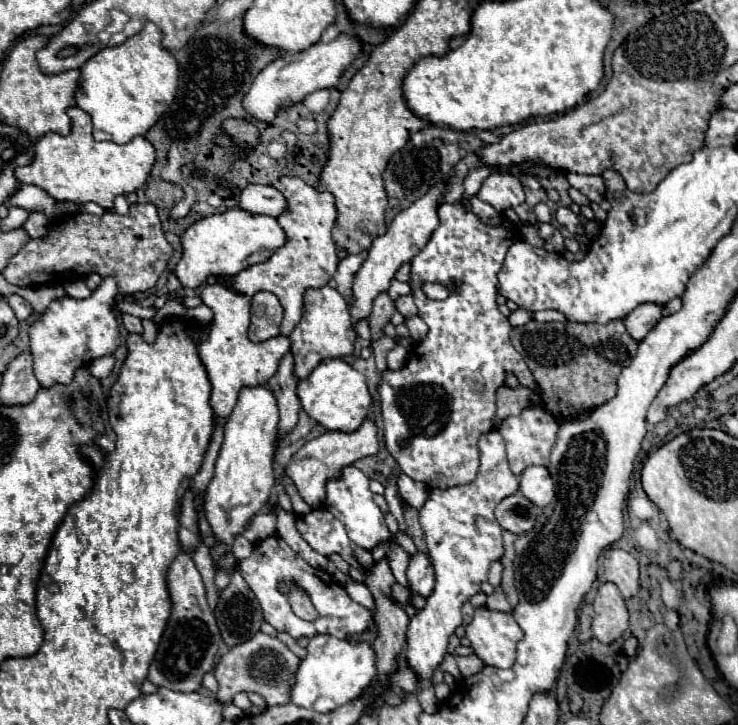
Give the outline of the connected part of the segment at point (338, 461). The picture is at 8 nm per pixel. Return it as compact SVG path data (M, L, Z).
M366 420L356 432L326 432L320 438L306 442L294 456L292 462L286 466L284 474L296 484L302 500L312 508L322 508L326 500L324 484L328 478L336 478L340 468L350 466L354 460L376 454L378 452L378 438L376 438L376 426L374 422Z

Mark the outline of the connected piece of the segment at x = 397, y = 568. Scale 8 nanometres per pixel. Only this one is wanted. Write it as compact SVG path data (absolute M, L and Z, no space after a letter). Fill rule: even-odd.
M392 544L390 550L388 550L388 554L390 554L390 556L386 556L386 558L390 560L390 568L392 568L392 574L394 574L396 582L398 582L400 586L404 586L406 590L410 590L410 584L406 582L406 580L408 580L408 578L406 578L406 566L408 566L408 560L410 560L408 552L406 552L404 548L400 548L398 544Z

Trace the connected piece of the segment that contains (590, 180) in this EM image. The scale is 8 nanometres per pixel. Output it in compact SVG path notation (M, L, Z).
M566 174L570 186L578 188L582 194L586 194L592 202L600 202L604 198L604 180L594 174Z

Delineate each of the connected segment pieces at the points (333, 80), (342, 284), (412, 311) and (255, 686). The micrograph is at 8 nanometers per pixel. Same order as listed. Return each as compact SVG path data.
M340 34L330 44L316 42L308 50L302 50L296 54L286 52L286 54L278 56L252 82L248 96L244 96L244 110L260 122L272 122L280 110L294 106L304 96L312 94L316 90L322 90L322 88L336 88L342 72L352 64L352 60L358 56L358 52L360 52L360 44L354 38Z
M360 252L356 256L346 256L344 260L340 260L338 270L334 274L334 280L338 282L338 292L346 298L346 302L352 300L352 288L350 288L352 286L352 278L354 278L356 270L360 268L364 256L366 256L366 252Z
M400 296L394 304L396 304L396 310L398 310L404 318L412 318L412 316L416 316L416 312L418 312L412 296Z
M256 632L252 640L230 648L224 656L220 656L214 676L220 684L216 698L222 704L230 704L234 694L238 692L256 692L260 694L268 706L278 706L290 702L288 688L292 688L292 680L296 680L296 668L300 666L300 658L276 636L268 636L264 632Z

